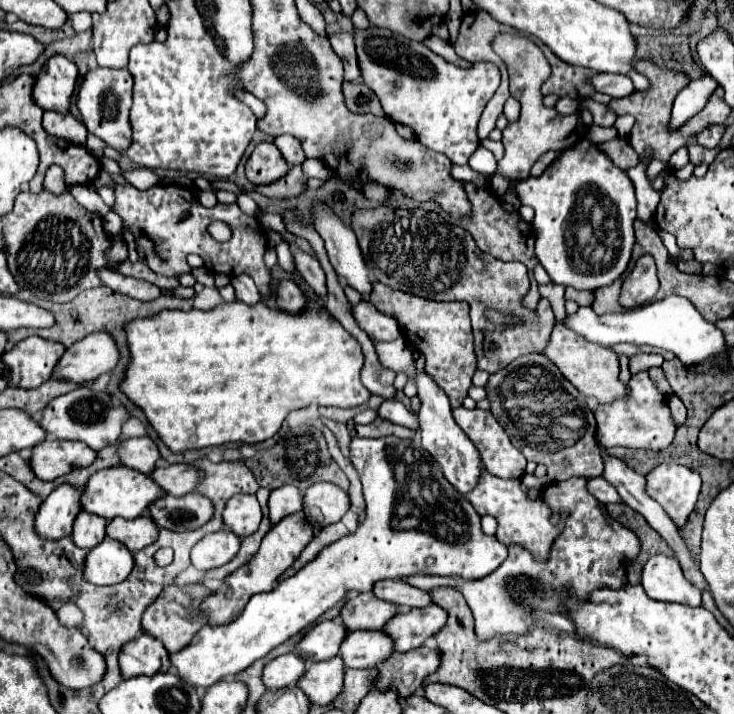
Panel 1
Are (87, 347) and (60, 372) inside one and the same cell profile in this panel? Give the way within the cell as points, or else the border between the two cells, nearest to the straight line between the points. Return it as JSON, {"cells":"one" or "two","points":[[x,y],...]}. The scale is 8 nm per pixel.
{"cells":"one","points":[[72,370]]}

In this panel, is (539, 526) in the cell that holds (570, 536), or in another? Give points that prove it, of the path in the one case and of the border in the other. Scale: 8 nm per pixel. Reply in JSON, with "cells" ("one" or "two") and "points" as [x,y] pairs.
{"cells":"two","points":[[548,558],[552,542],[555,540],[555,537],[561,532],[563,525],[555,525],[551,523],[550,507],[541,499]]}

